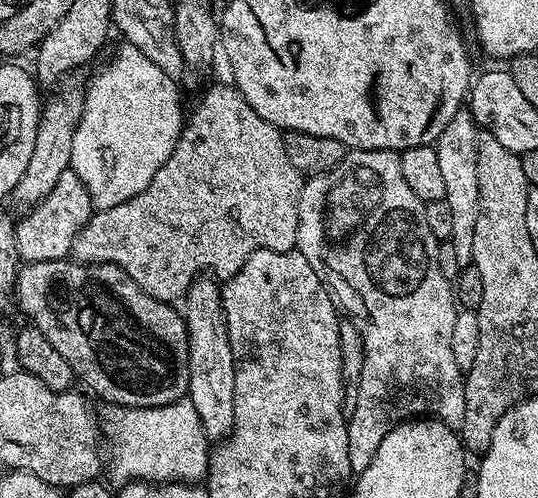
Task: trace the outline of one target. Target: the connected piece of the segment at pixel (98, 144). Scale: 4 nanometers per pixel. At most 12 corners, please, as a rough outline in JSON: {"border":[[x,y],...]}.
{"border":[[121,45],[85,91],[70,168],[135,197],[181,136],[174,76]]}

